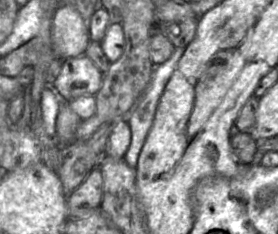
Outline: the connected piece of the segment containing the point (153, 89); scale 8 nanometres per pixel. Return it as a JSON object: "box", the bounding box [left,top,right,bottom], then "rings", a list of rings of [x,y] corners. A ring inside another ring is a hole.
{"box":[124,48,185,169],"rings":[[[175,48],[167,61],[155,67],[149,85],[131,107],[132,114],[128,121],[131,143],[124,156],[130,167],[135,169],[137,167],[139,155],[152,127],[160,97],[185,49]]]}

